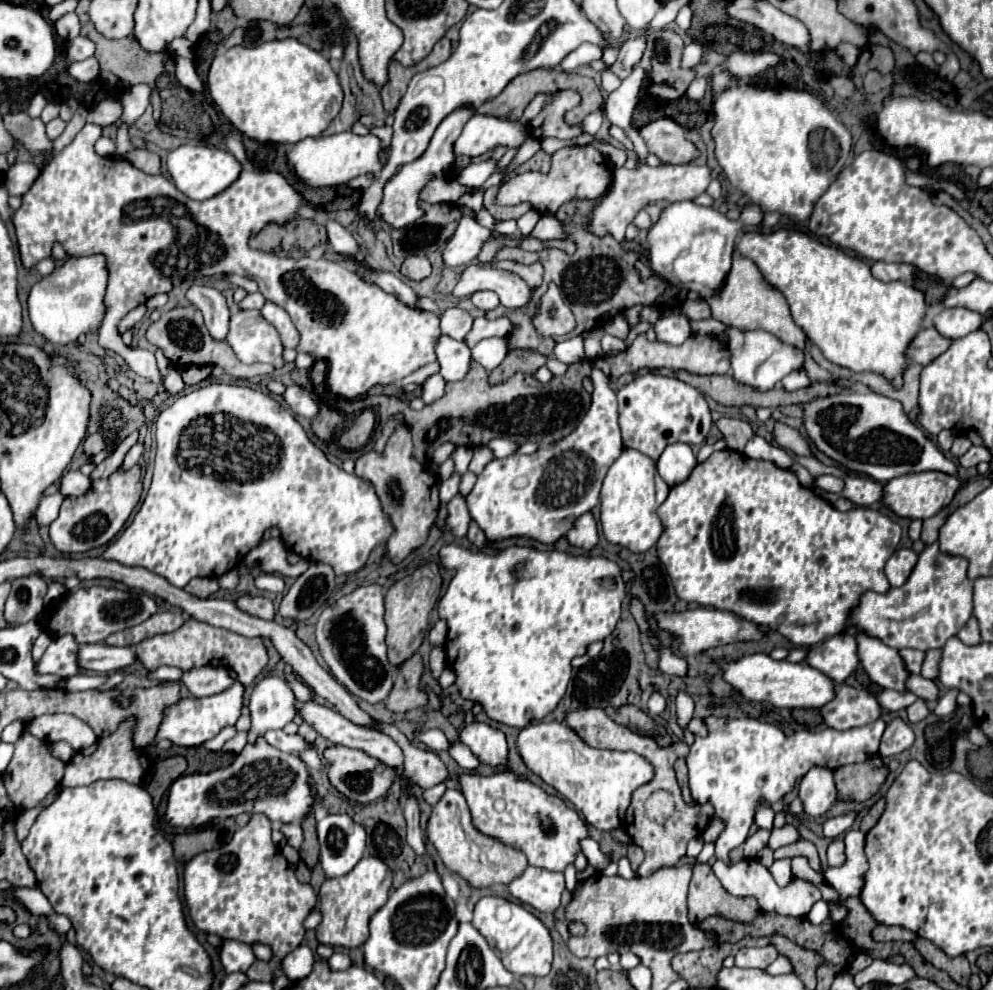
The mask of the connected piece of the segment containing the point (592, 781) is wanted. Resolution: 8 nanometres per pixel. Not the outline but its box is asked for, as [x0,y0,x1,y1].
[516,721,654,831]

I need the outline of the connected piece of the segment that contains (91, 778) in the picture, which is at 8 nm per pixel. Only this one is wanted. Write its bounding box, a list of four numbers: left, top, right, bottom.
[62,717,144,787]

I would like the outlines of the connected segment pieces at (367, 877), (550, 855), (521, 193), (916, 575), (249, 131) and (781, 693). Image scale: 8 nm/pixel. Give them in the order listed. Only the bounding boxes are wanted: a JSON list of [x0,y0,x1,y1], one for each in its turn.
[[316,855,390,947],[458,767,590,871],[496,147,612,215],[846,541,972,649],[208,39,342,145],[722,653,836,709]]

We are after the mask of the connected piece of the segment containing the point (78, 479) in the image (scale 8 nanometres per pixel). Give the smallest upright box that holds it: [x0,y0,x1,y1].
[60,471,92,497]

